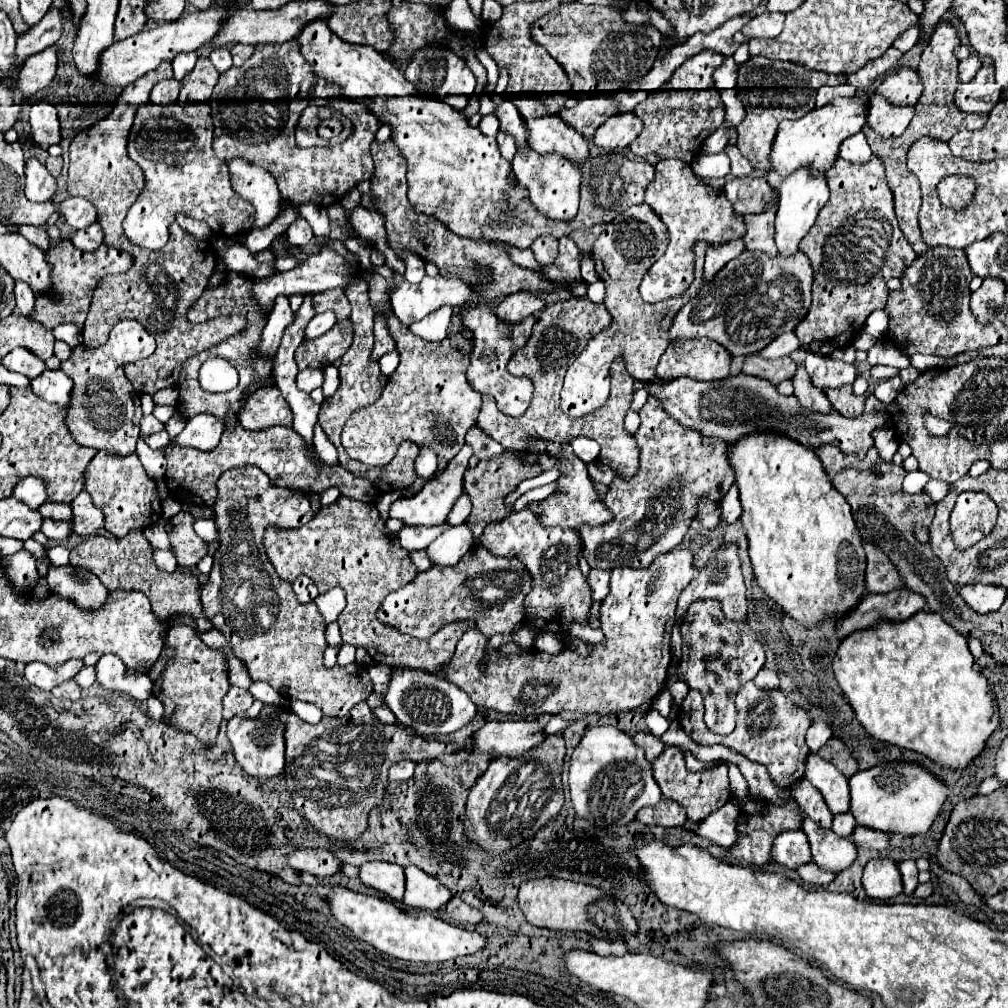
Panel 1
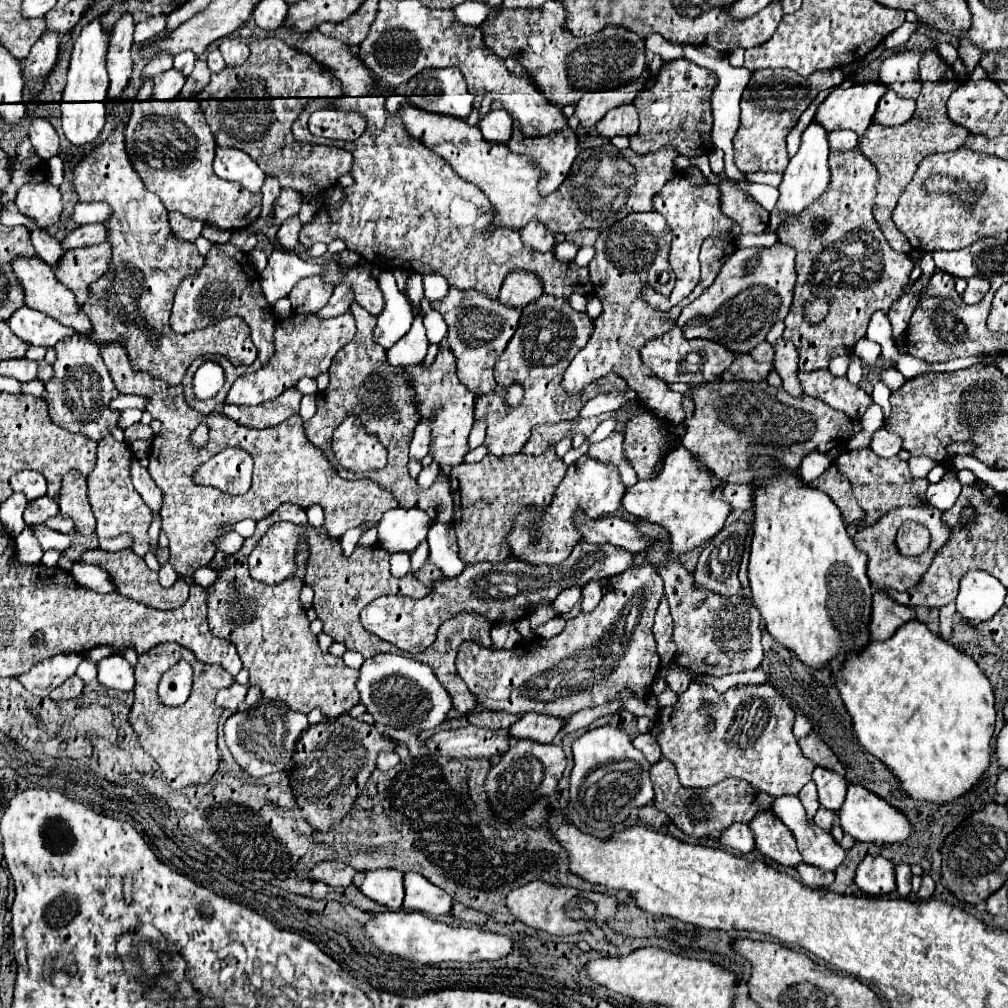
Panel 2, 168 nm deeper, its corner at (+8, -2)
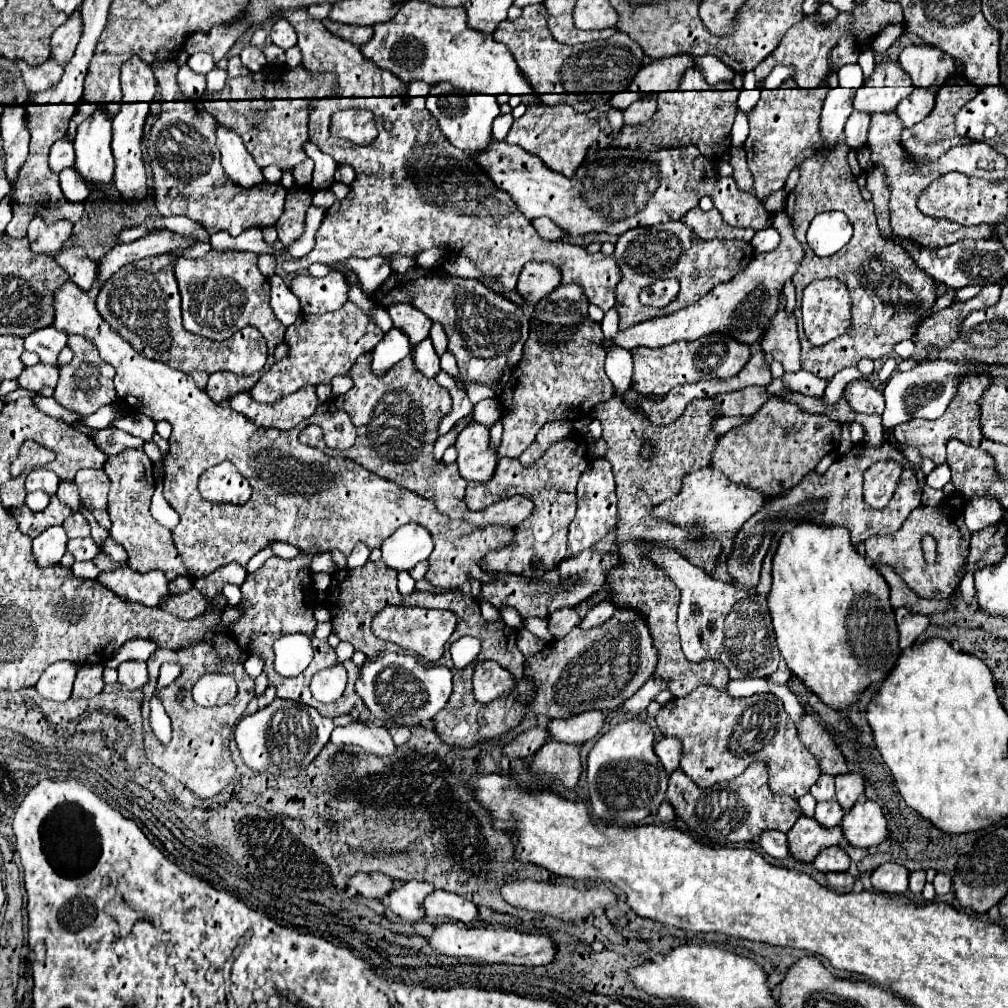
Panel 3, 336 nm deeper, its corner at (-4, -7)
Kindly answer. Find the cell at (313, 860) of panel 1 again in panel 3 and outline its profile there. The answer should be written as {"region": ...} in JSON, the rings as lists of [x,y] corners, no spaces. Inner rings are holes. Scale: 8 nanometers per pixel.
{"region":[[[355,873],[353,877],[349,877],[347,887],[361,897],[381,899],[393,889],[393,881],[383,873]]]}

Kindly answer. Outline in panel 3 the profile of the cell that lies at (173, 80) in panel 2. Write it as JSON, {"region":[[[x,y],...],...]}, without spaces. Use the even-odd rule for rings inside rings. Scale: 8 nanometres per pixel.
{"region":[[[187,65],[179,67],[177,85],[179,85],[185,99],[201,99],[205,93],[205,77],[193,73]]]}

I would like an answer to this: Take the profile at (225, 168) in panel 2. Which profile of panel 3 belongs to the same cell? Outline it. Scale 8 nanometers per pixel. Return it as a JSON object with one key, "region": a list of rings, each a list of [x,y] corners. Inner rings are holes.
{"region":[[[221,125],[217,127],[217,149],[221,151],[221,165],[233,183],[245,189],[265,183],[263,171],[251,159],[239,135],[235,135],[231,129]]]}

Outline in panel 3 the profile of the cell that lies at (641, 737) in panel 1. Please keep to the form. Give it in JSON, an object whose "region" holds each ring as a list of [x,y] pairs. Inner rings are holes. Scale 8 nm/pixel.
{"region":[[[663,737],[655,745],[655,755],[663,763],[667,773],[673,773],[679,767],[679,757],[681,757],[681,743],[675,737]]]}

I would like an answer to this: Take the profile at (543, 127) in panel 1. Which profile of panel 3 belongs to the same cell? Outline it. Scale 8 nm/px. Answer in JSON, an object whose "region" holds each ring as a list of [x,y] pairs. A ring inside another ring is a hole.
{"region":[[[407,1],[399,15],[387,23],[375,25],[375,35],[371,41],[359,47],[361,53],[375,61],[381,69],[391,71],[403,83],[425,81],[429,85],[449,81],[453,87],[463,91],[475,91],[483,95],[521,95],[527,107],[541,105],[533,87],[521,75],[517,61],[511,57],[509,49],[483,31],[475,31],[465,23],[465,11],[435,7],[421,1]]]}

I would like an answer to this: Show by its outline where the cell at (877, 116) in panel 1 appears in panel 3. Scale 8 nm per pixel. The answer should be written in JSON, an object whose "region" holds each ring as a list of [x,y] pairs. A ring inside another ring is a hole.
{"region":[[[913,89],[913,93],[897,105],[895,113],[901,119],[903,127],[913,127],[915,123],[923,121],[931,113],[933,103],[935,103],[935,93],[933,91]]]}

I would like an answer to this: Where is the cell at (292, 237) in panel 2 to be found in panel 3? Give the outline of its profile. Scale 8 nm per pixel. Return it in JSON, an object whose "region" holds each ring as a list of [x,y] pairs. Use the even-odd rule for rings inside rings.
{"region":[[[295,185],[287,191],[285,211],[281,219],[275,223],[275,229],[279,233],[279,241],[283,247],[293,245],[305,231],[305,213],[311,205],[313,189],[309,185]]]}

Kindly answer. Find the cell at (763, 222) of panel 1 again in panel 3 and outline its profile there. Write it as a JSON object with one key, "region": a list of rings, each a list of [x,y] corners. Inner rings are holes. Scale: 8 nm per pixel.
{"region":[[[497,139],[491,141],[491,147],[487,147],[483,155],[475,155],[475,161],[495,187],[511,195],[515,207],[529,221],[535,217],[549,217],[569,235],[621,235],[635,227],[679,221],[689,209],[697,207],[699,199],[705,195],[713,197],[715,207],[733,227],[759,231],[773,225],[771,213],[755,199],[755,193],[739,191],[733,177],[721,177],[713,169],[713,163],[691,145],[655,153],[637,153],[619,147],[599,149],[583,161],[573,179],[549,167],[541,169],[541,159],[537,155]]]}

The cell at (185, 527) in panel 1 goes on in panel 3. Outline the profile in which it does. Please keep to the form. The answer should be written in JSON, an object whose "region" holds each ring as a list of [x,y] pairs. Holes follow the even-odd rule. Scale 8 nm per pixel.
{"region":[[[71,281],[63,283],[63,287],[55,291],[53,311],[55,329],[89,339],[99,349],[101,359],[115,367],[115,389],[121,401],[137,413],[145,413],[153,419],[165,419],[173,425],[169,453],[165,457],[163,495],[181,515],[181,523],[173,529],[173,541],[183,557],[187,573],[193,579],[209,575],[231,561],[245,567],[247,561],[259,549],[267,547],[269,541],[283,541],[303,551],[315,547],[319,553],[335,547],[343,555],[349,555],[357,541],[367,543],[369,549],[379,547],[383,539],[405,523],[419,523],[429,529],[433,537],[434,549],[428,559],[429,571],[425,577],[435,587],[457,589],[465,583],[467,575],[481,583],[493,577],[481,571],[479,561],[489,549],[507,545],[513,539],[513,529],[501,525],[481,529],[461,519],[451,521],[435,509],[433,501],[401,489],[349,459],[327,457],[325,453],[299,443],[297,437],[307,425],[319,425],[327,443],[355,441],[355,427],[349,415],[339,409],[335,401],[321,403],[309,419],[289,431],[257,427],[241,413],[215,405],[183,371],[139,355],[125,339],[103,323],[97,313],[95,299]],[[225,459],[233,461],[239,473],[253,485],[253,495],[247,505],[209,503],[197,491],[199,475]]]}

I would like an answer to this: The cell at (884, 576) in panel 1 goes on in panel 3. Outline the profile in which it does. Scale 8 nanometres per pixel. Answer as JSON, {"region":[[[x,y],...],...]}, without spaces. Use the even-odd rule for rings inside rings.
{"region":[[[921,505],[909,513],[907,521],[901,525],[899,531],[891,535],[881,535],[881,537],[877,535],[863,543],[865,555],[871,559],[871,563],[885,563],[893,567],[901,575],[901,579],[907,583],[907,587],[911,587],[919,597],[925,597],[925,599],[931,599],[931,597],[945,599],[955,591],[955,587],[959,587],[959,581],[961,581],[959,571],[965,563],[967,547],[971,539],[971,531],[967,529],[963,521],[963,511],[959,509],[949,511],[945,505],[937,507],[937,511],[941,511],[941,515],[937,515],[933,507]],[[925,533],[931,533],[937,541],[937,559],[933,565],[927,565],[923,559],[921,537]]]}

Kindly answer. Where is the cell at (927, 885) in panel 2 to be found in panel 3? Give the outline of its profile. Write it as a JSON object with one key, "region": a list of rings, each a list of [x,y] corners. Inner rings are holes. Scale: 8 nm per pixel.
{"region":[[[937,873],[937,875],[935,875],[933,885],[935,885],[935,891],[937,891],[939,897],[941,897],[941,895],[947,895],[947,893],[951,891],[951,883],[949,883],[949,879],[947,879],[943,873]]]}

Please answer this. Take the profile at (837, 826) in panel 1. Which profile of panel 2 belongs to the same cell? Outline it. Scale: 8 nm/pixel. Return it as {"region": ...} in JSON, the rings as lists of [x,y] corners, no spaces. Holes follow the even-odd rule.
{"region":[[[819,806],[819,810],[817,810],[817,814],[815,814],[815,824],[819,826],[819,828],[823,828],[823,830],[831,830],[831,824],[833,824],[833,818],[835,818],[835,812],[833,810],[825,810],[823,806]]]}

